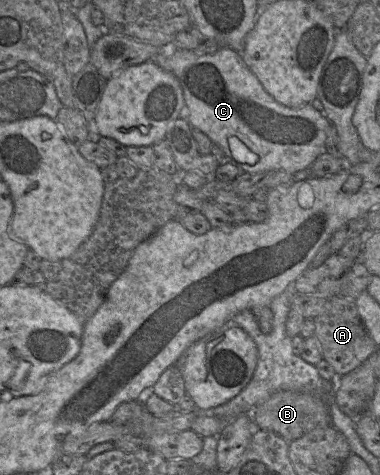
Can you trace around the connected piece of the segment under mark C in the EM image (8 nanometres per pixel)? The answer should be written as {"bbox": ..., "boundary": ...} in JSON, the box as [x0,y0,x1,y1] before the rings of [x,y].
{"bbox":[154,47,330,174],"boundary":[[[221,47],[211,55],[197,55],[192,50],[177,48],[171,56],[159,53],[154,61],[179,80],[189,110],[188,123],[205,133],[213,143],[220,146],[232,164],[247,173],[285,171],[293,174],[309,168],[315,159],[326,152],[326,129],[330,124],[327,117],[311,104],[289,108],[278,103],[266,92],[258,78],[244,63],[241,53]]]}

